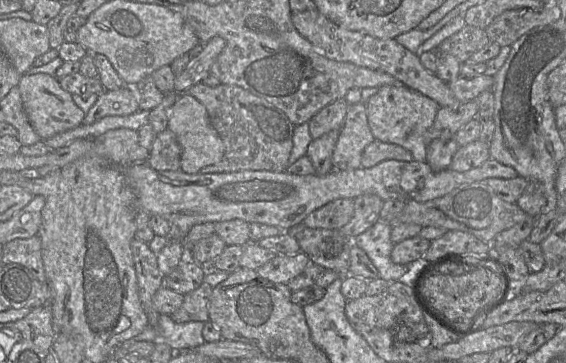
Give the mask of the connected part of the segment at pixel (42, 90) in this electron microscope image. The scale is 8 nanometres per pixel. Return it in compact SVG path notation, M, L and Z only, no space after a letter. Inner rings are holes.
M45 73L24 74L17 87L20 90L23 108L29 122L42 140L83 124L86 114L74 102L72 94L61 87L55 75Z

